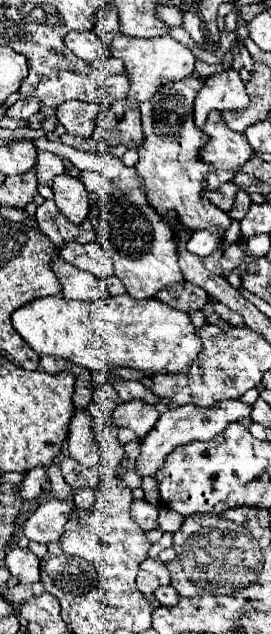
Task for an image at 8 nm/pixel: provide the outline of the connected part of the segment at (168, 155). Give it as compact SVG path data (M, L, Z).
M193 73L187 79L165 83L151 97L151 101L139 105L145 139L141 147L137 147L139 161L135 167L143 177L147 201L159 215L165 215L167 209L175 209L179 221L191 231L217 225L223 233L229 229L231 217L203 199L205 175L207 171L211 171L211 167L207 167L207 163L203 163L201 159L201 151L207 145L207 135L193 123L193 101L203 83L205 79Z

